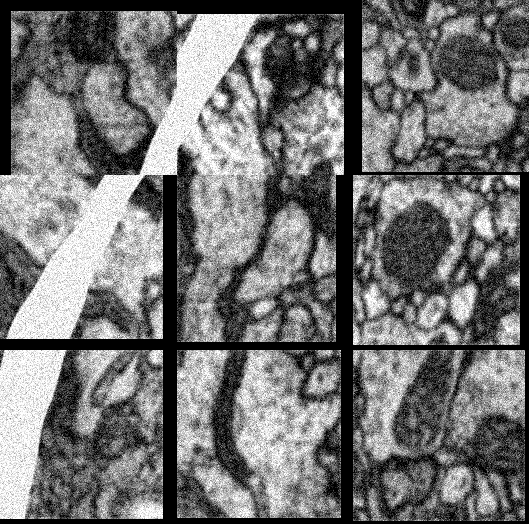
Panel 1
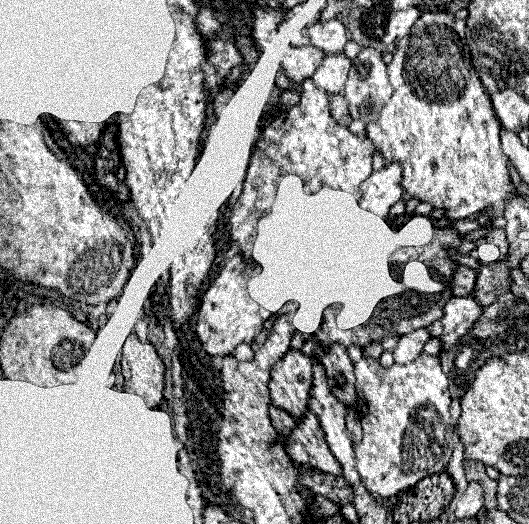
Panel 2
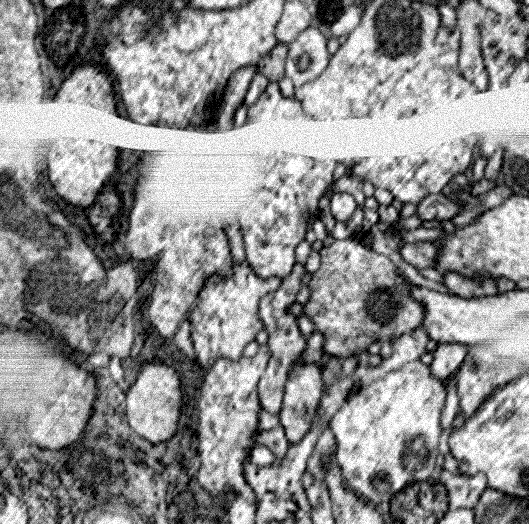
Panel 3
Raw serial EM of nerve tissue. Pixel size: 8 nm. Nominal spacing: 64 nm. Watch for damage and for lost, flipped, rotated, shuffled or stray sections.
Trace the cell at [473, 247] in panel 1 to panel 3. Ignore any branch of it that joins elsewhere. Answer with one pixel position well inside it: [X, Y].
[418, 255]

